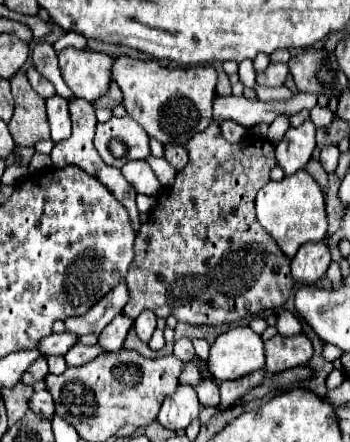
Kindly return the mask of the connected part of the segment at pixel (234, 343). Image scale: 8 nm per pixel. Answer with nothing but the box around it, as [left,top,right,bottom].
[208,327,264,381]

